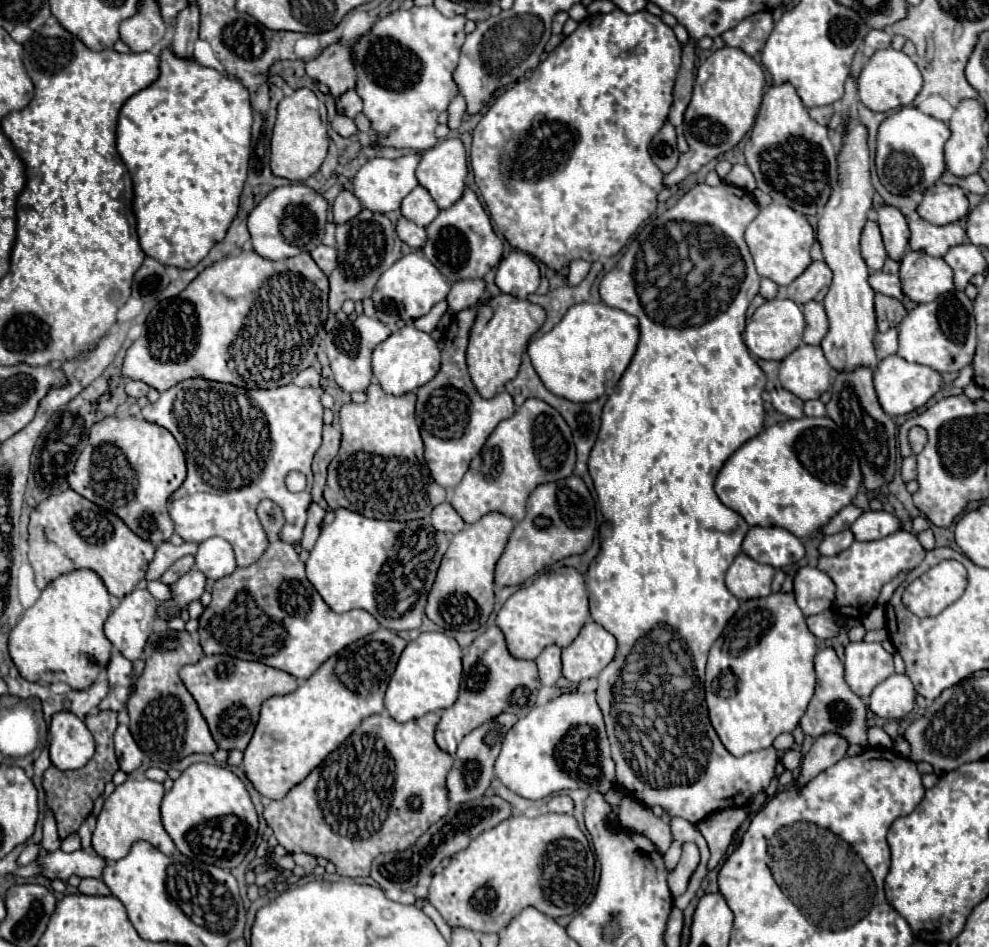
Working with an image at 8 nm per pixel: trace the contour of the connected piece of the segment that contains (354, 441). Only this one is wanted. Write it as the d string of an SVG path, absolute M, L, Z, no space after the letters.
M371 383L367 387L365 403L349 403L341 407L339 423L343 431L343 441L335 461L329 465L329 477L325 485L325 501L333 511L327 511L319 527L325 527L329 521L333 521L335 511L341 507L353 513L361 513L369 519L413 521L431 515L433 507L447 501L447 491L433 481L423 457L423 439L415 421L415 393L395 397L387 395L379 383Z

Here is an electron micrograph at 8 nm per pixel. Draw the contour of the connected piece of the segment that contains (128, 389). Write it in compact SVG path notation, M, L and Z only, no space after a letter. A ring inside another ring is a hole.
M127 381L125 383L125 393L131 397L131 399L139 399L139 397L143 397L145 393L149 391L149 385L145 385L145 383L141 383L141 381Z

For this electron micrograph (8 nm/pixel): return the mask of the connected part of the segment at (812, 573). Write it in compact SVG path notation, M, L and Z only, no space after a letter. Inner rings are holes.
M799 567L793 577L793 595L805 615L815 615L831 607L835 599L835 583L817 567Z

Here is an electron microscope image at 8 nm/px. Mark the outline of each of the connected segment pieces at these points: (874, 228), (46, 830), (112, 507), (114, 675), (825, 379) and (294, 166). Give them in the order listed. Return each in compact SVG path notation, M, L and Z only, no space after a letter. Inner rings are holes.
M867 221L861 233L861 255L867 263L869 269L881 269L885 259L887 259L887 251L883 247L883 239L879 233L879 225L875 221Z
M49 811L45 815L45 823L43 823L43 841L41 841L41 847L47 853L57 851L61 847L61 839L57 835L57 825L55 825L55 819L51 817Z
M107 417L91 427L89 443L67 479L75 493L115 513L137 537L157 547L173 535L167 501L185 481L185 475L185 457L167 429L137 417Z
M113 653L111 657L111 663L107 667L107 677L109 677L109 687L129 687L131 685L131 671L133 671L133 665L131 661L127 661L121 653Z
M799 345L781 361L779 379L785 389L803 401L819 399L829 389L831 365L819 345Z
M297 89L285 97L277 109L277 121L271 137L271 173L289 181L305 181L321 167L329 147L327 109L311 89Z

